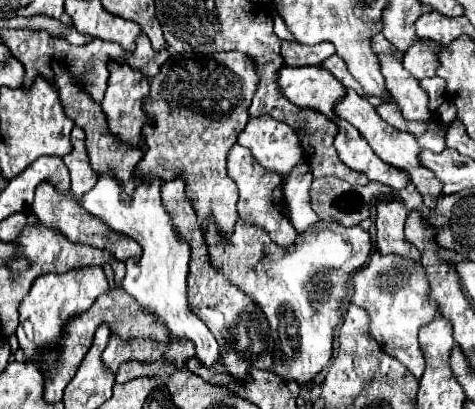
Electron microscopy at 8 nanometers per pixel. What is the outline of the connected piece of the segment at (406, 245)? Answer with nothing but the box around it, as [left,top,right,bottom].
[375,199,421,261]

